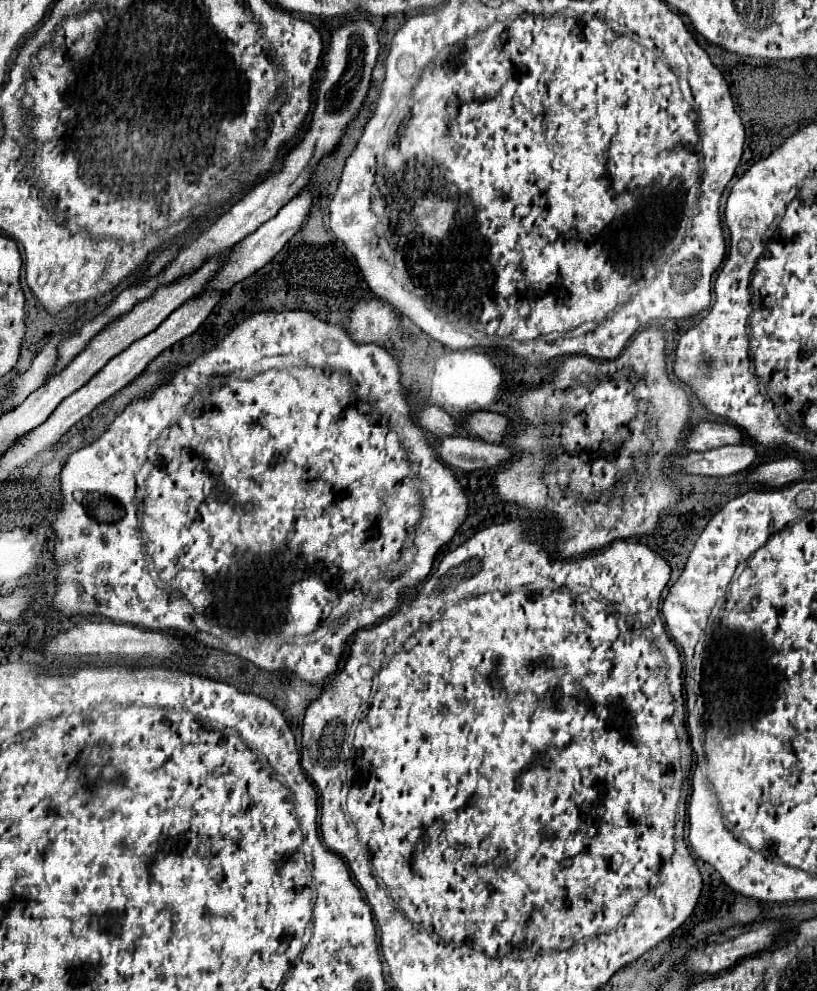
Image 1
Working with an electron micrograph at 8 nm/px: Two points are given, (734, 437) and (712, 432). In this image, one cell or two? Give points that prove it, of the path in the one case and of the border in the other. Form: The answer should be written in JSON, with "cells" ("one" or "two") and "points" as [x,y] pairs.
{"cells":"one","points":[[723,435]]}

